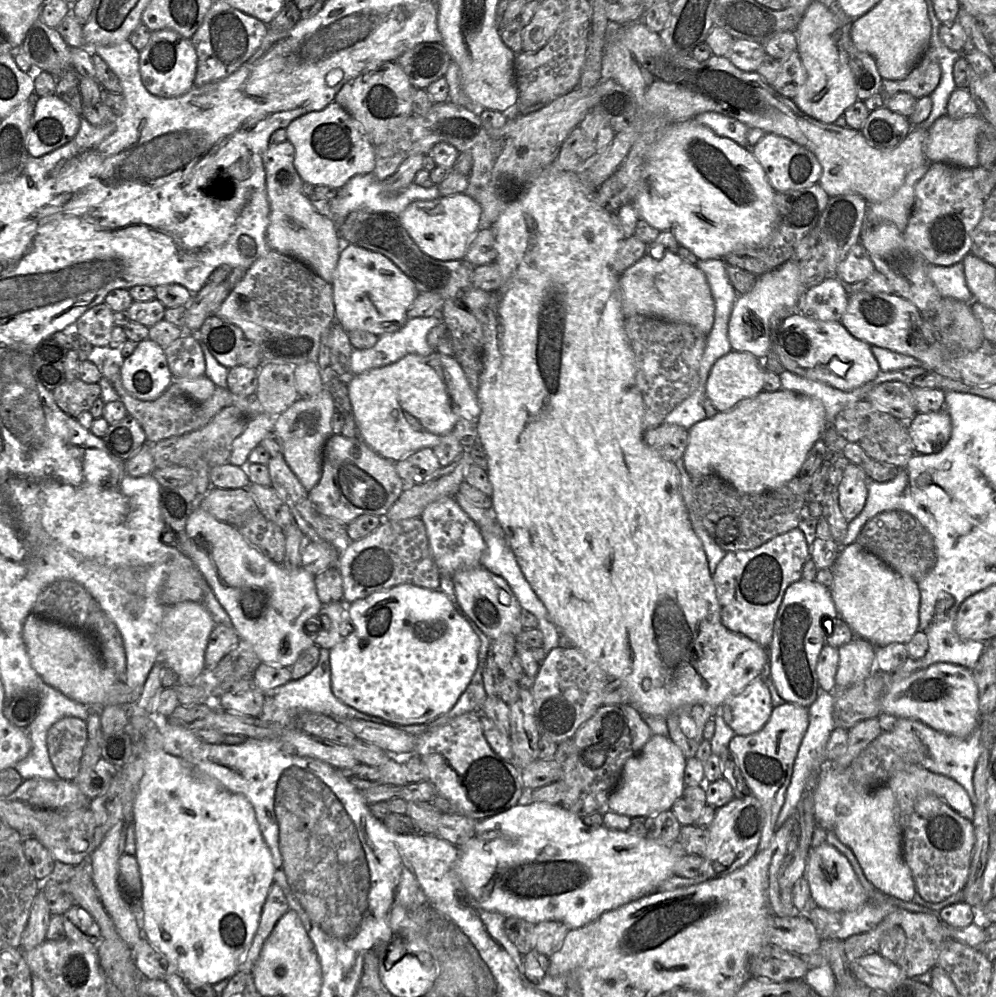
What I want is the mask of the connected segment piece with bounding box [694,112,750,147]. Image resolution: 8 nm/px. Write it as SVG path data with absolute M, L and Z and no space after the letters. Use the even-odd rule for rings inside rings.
M705 112L694 120L710 128L716 135L733 140L742 147L748 147L747 134L750 128L746 124L716 112Z

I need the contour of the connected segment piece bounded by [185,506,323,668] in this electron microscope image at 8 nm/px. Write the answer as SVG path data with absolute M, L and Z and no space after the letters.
M201 506L196 508L190 514L186 522L185 530L187 535L187 538L185 540L185 554L187 555L188 558L191 559L195 567L205 578L208 585L215 594L216 598L219 600L220 604L223 606L223 608L229 615L232 622L232 626L239 635L240 639L245 640L252 645L254 651L256 652L257 656L259 657L262 663L291 668L297 661L297 659L300 657L300 655L306 649L315 644L310 635L306 632L307 622L309 622L319 613L323 605L320 602L317 595L315 575L307 572L301 567L291 569L284 564L274 563L262 552L260 552L257 548L252 546L233 525L218 520L217 518L212 516L209 512L207 512L205 509L203 509Z

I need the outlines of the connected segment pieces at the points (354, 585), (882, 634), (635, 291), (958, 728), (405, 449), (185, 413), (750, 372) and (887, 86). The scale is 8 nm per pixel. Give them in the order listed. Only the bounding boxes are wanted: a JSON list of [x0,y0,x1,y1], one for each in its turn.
[[338,517,440,603],[829,543,920,646],[619,254,714,336],[881,662,980,738],[347,350,481,463],[103,359,233,442],[706,350,765,412],[881,48,941,105]]

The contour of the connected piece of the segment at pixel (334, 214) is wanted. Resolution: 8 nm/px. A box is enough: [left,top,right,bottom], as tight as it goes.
[327,173,440,223]

